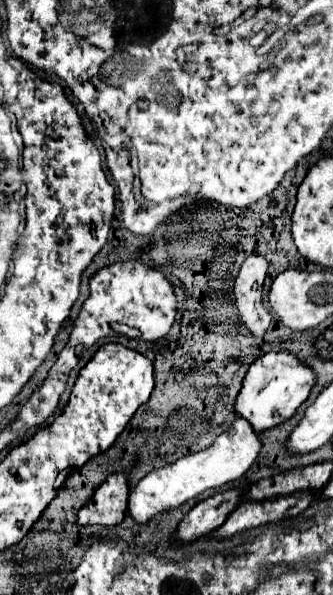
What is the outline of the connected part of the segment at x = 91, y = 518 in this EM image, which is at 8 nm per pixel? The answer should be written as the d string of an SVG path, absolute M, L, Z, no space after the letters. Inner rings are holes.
M110 475L94 493L94 497L80 509L78 525L120 525L126 515L128 479L126 475Z

